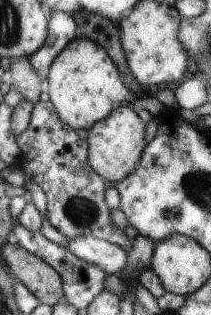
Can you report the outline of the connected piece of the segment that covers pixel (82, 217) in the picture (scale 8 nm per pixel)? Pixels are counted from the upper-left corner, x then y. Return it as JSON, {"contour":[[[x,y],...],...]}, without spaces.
{"contour":[[[51,101],[35,102],[28,129],[16,138],[21,148],[17,160],[24,176],[41,186],[47,196],[47,220],[67,238],[92,236],[115,243],[125,250],[134,248],[134,242],[113,220],[105,204],[107,184],[95,174],[88,163],[88,144],[80,140],[77,130],[67,126]]]}

